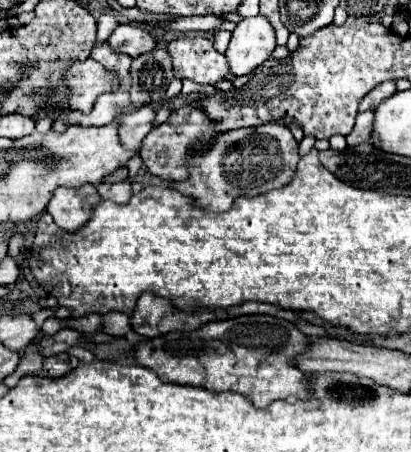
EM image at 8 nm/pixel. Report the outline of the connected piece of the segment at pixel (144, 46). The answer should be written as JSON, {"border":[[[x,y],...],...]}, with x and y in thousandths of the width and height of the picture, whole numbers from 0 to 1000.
{"border":[[[307,51],[277,64],[277,73],[268,77],[268,100],[273,108],[282,108],[282,117],[302,117],[326,131],[380,104],[380,86],[370,82],[365,64],[331,51]]]}

